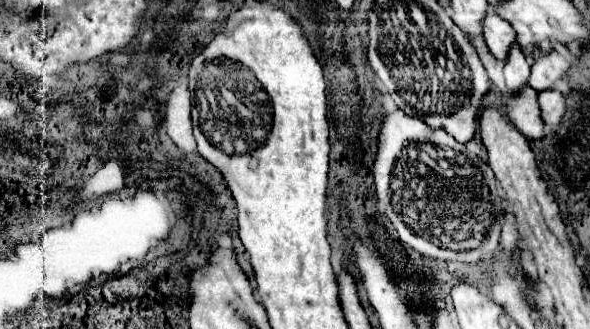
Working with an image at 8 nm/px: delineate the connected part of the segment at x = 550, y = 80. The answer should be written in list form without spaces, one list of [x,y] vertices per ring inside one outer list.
[[[552,51],[548,55],[540,55],[532,65],[530,87],[538,93],[546,89],[554,89],[554,85],[568,75],[568,69],[570,63],[560,53]]]

